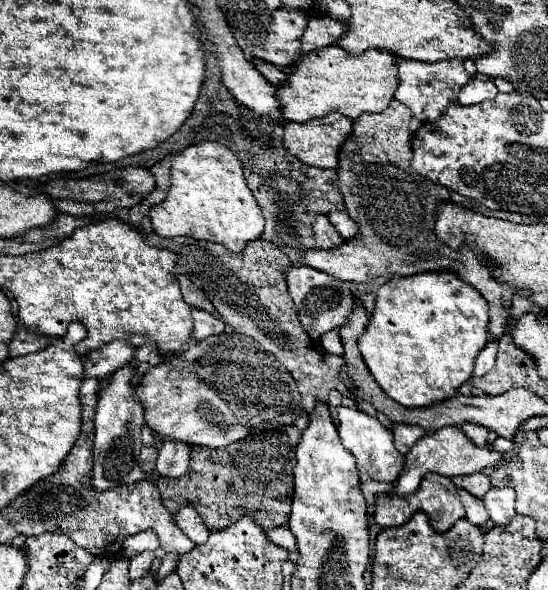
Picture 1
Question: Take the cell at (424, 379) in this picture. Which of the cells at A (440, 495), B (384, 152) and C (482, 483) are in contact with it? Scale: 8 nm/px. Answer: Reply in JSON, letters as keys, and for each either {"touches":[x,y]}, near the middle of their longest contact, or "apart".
{"A":"apart","B":{"touches":[462,280]},"C":"apart"}

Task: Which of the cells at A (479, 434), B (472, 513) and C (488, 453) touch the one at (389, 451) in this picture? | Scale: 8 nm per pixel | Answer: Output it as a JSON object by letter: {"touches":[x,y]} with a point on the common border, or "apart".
{"A":"apart","B":"apart","C":{"touches":[401,470]}}

